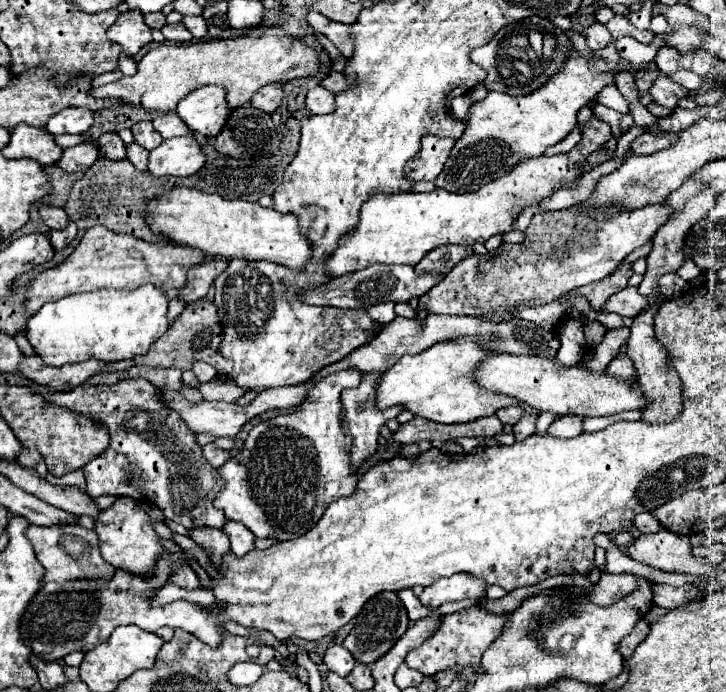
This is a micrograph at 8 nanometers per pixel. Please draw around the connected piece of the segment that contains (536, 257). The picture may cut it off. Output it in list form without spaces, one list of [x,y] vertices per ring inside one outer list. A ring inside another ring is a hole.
[[[650,204],[634,212],[618,212],[612,208],[598,212],[558,210],[536,214],[524,232],[524,242],[502,242],[496,250],[484,256],[472,254],[456,264],[444,276],[444,280],[436,284],[436,288],[420,298],[418,318],[422,320],[428,314],[458,314],[506,320],[514,316],[512,312],[524,306],[548,304],[574,288],[608,276],[634,248],[648,242],[666,218],[666,204]],[[582,234],[592,236],[592,246],[582,246],[576,242],[576,238]],[[558,248],[568,248],[568,256],[552,258]]]

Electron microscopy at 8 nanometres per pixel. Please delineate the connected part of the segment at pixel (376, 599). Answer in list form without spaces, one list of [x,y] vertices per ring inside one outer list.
[[[380,592],[380,594],[372,596],[372,600],[368,600],[364,604],[360,614],[356,616],[354,630],[346,636],[342,646],[352,652],[356,662],[372,664],[380,656],[384,656],[392,648],[392,644],[396,644],[396,640],[406,632],[408,624],[410,624],[410,618],[406,614],[404,604],[398,598],[398,592]]]

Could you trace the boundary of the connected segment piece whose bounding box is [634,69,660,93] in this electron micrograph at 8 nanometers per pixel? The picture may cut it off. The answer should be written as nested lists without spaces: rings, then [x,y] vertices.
[[[656,69],[652,72],[639,72],[634,76],[635,84],[638,91],[645,92],[650,89],[654,80],[660,75],[660,70]]]

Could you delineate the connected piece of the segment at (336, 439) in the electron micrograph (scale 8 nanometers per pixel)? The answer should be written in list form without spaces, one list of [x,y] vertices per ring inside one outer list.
[[[354,368],[328,374],[292,412],[264,420],[250,430],[242,450],[218,468],[222,490],[212,504],[224,510],[226,520],[244,524],[256,538],[292,540],[306,534],[330,502],[354,492],[358,476],[348,466],[350,440],[340,426],[340,392],[356,388],[360,378],[362,372]]]

